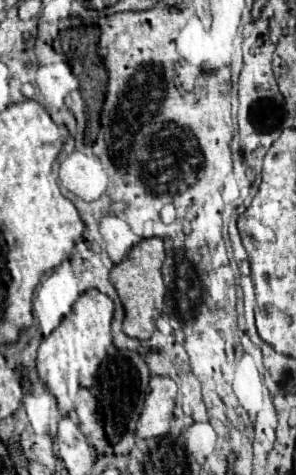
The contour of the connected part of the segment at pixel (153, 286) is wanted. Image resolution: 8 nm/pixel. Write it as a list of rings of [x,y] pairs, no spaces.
[[[150,237],[142,239],[138,245],[132,247],[130,255],[114,265],[110,279],[124,303],[126,309],[126,319],[124,319],[124,333],[136,339],[150,339],[152,333],[156,331],[156,319],[162,315],[164,307],[164,277],[162,277],[162,261],[166,259],[166,247],[160,237]]]

